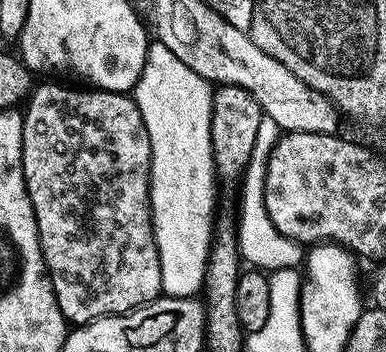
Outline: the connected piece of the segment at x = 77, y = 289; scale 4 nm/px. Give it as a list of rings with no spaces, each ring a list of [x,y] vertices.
[[[43,82],[32,89],[26,99],[23,115],[23,179],[27,185],[27,195],[35,213],[35,223],[39,233],[39,247],[43,253],[43,263],[51,279],[57,304],[63,317],[71,324],[91,322],[95,318],[107,318],[111,314],[128,314],[139,306],[160,297],[163,289],[159,253],[151,232],[151,137],[145,128],[145,120],[139,111],[134,97],[127,94],[114,94],[112,90],[83,88],[70,90],[55,82]]]

